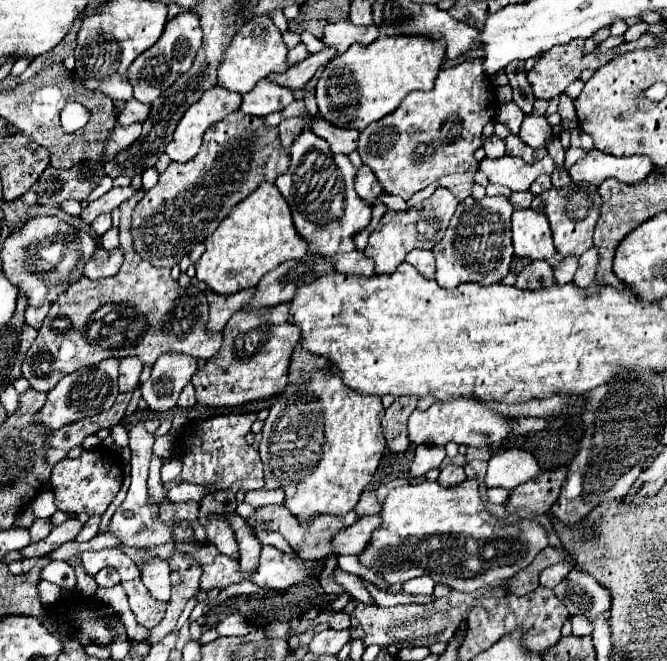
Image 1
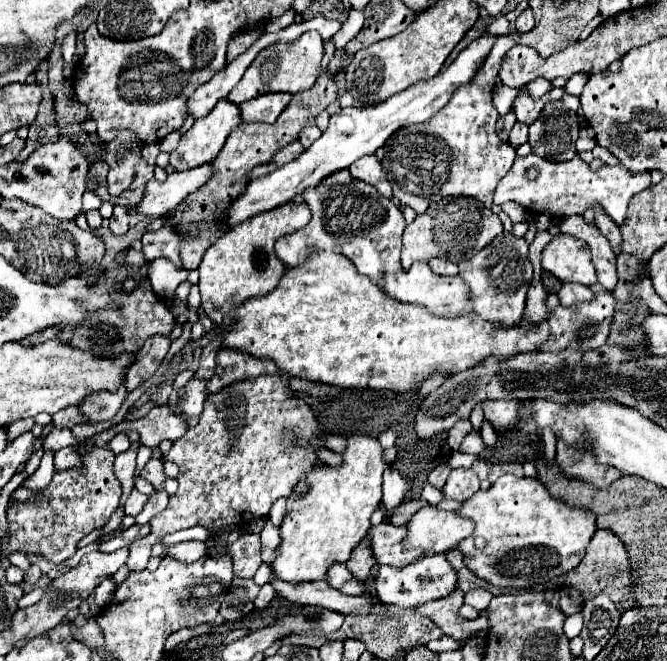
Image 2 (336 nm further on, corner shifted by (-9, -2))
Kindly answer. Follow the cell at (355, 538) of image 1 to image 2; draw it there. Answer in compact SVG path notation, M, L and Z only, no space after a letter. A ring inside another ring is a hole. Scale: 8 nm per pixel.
M426 505L406 523L402 547L422 553L446 553L454 549L462 537L470 535L470 531L474 531L474 523L470 523L470 519Z

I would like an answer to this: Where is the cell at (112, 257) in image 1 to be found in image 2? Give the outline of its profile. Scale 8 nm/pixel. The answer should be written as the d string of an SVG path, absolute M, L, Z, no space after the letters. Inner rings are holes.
M164 225L162 229L154 233L144 233L142 237L142 255L146 261L154 261L158 257L170 259L176 267L182 267L178 257L178 237L170 225Z

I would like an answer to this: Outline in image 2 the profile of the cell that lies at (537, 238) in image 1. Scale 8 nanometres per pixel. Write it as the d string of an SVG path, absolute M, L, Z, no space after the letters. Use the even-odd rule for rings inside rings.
M558 233L542 251L542 269L554 273L560 281L594 285L596 273L590 263L590 251L572 235Z

